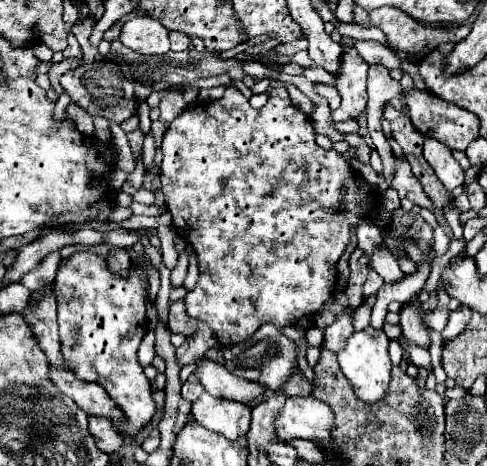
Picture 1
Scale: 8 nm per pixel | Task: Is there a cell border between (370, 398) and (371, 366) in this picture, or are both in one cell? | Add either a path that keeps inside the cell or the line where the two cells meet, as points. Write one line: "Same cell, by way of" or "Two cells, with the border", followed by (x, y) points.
Same cell, by way of (371, 382)

